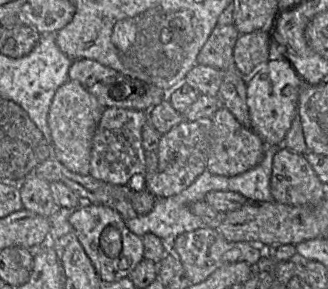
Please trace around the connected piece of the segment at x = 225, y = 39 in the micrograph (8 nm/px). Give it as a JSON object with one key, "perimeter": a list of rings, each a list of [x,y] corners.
{"perimeter":[[[233,24],[216,26],[197,56],[197,64],[214,67],[222,72],[237,70],[233,49],[240,33]]]}

